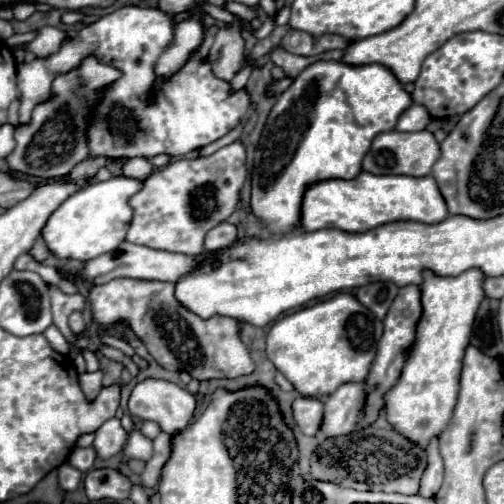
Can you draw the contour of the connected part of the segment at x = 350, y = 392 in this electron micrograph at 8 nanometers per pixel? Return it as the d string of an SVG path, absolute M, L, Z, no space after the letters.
M364 382L342 384L334 394L324 398L324 416L320 424L320 438L346 436L362 418Z

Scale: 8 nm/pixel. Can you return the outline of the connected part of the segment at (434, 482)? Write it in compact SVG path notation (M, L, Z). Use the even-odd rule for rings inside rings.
M436 436L428 442L426 452L428 452L428 468L426 468L422 482L420 482L420 494L426 498L432 498L438 492L438 488L442 486L442 478L444 478L444 466L442 466L442 458L438 452L438 438Z

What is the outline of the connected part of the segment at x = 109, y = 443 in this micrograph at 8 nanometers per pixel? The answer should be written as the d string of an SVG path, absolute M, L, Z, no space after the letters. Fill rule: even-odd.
M118 418L106 420L98 430L94 438L94 448L98 452L98 458L110 458L118 452L122 452L124 444L128 440L128 432L122 428Z

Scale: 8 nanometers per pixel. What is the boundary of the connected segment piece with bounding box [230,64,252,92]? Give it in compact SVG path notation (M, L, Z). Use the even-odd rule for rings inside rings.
M246 64L246 66L234 76L234 80L230 82L230 90L232 90L232 92L238 92L238 90L244 88L244 84L246 84L246 80L248 80L248 76L250 76L250 70L252 70L252 64Z

